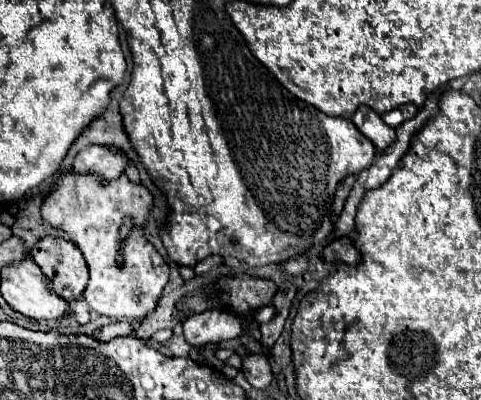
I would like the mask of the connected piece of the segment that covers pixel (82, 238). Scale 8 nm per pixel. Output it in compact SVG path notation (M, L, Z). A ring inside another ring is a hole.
M72 172L64 176L60 188L42 206L42 218L48 224L66 230L70 240L82 250L90 268L90 282L86 286L84 298L88 306L102 316L146 318L156 308L156 302L168 282L168 264L140 230L140 222L146 220L150 208L152 194L142 184L132 184L126 174L102 184L98 176L74 176ZM126 214L134 218L134 228L126 238L126 244L120 246L118 228L122 224L122 216ZM120 250L126 258L124 268L114 264Z

